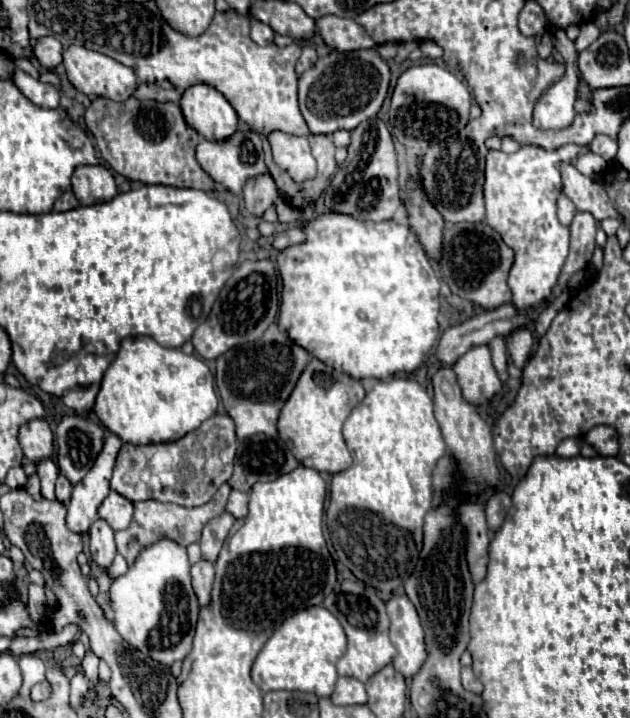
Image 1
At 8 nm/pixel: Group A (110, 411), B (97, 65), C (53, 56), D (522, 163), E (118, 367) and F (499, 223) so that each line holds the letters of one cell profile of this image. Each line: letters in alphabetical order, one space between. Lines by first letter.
A E
B
C
D F

